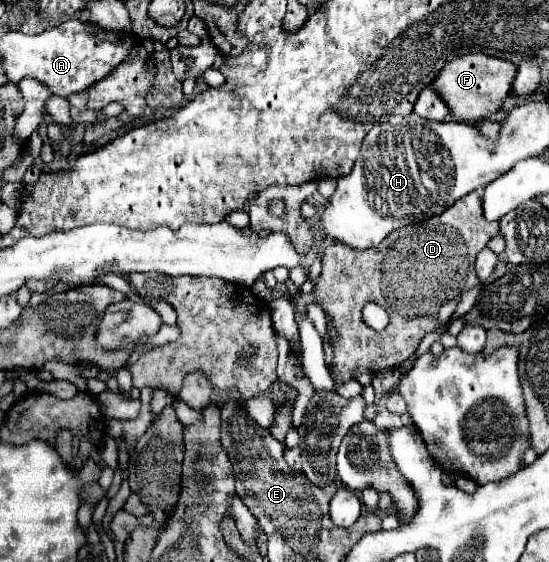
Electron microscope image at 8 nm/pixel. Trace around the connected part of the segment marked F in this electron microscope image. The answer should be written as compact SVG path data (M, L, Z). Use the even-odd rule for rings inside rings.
M482 52L464 54L444 64L432 86L440 92L440 96L450 106L452 114L464 122L480 122L484 118L494 116L512 90L512 78L516 76L516 66L508 60L486 56Z

